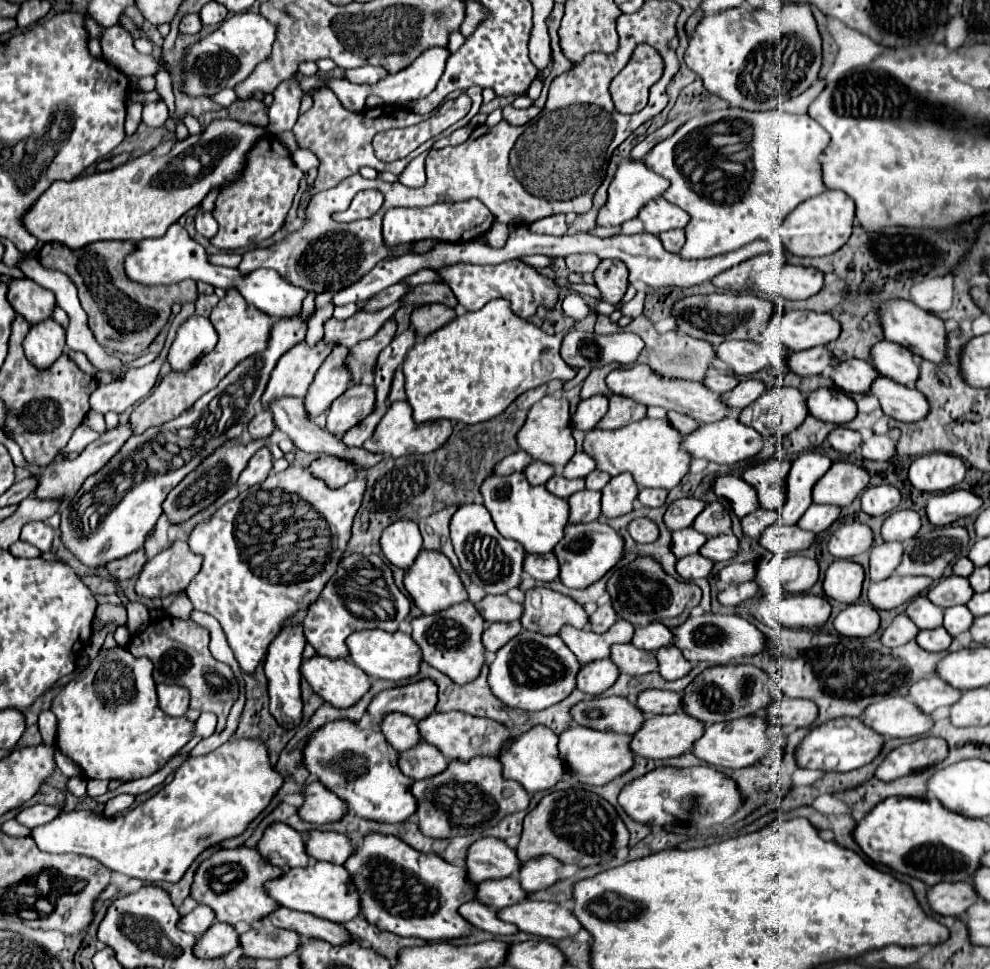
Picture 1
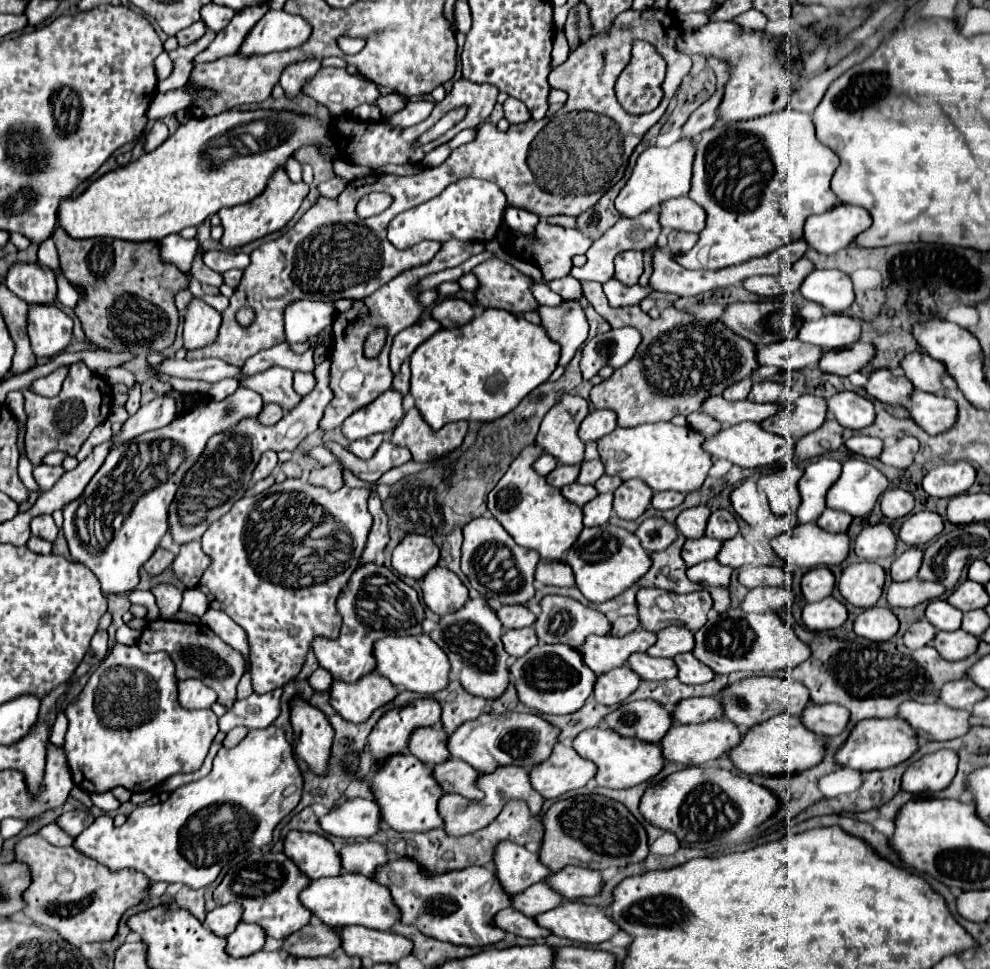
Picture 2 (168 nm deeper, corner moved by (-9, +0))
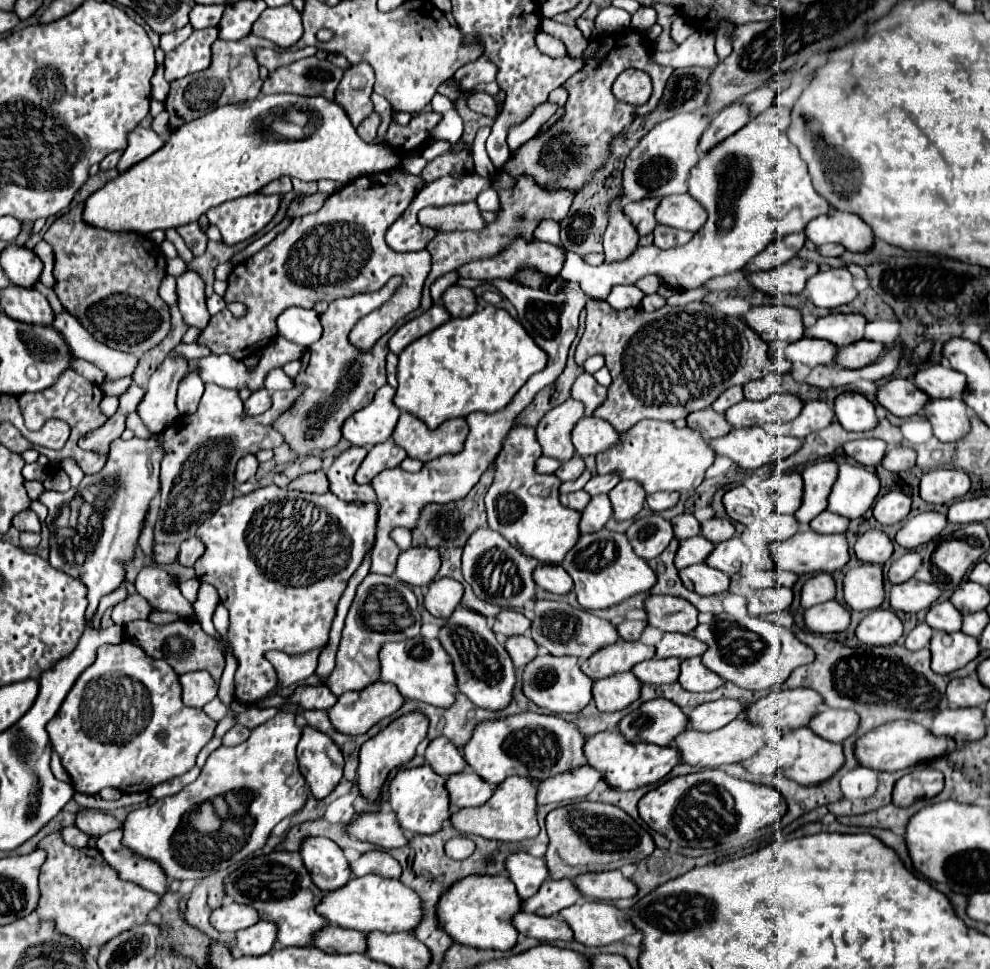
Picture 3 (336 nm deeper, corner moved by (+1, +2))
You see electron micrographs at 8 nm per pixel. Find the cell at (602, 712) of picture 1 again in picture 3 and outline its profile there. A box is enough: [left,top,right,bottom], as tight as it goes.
[619,698,689,746]

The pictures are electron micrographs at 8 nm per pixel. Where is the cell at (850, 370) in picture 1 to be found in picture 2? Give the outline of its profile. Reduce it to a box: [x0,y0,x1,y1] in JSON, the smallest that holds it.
[863,368,913,404]

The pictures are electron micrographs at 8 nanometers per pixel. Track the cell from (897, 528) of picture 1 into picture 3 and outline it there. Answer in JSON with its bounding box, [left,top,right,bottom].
[895,512,947,550]

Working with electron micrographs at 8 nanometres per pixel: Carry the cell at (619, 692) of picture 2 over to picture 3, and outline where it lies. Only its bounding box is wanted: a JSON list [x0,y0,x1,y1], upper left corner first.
[593,674,641,712]

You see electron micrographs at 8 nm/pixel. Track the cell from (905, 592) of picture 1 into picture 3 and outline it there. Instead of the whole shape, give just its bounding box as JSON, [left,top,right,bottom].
[889,578,941,612]

